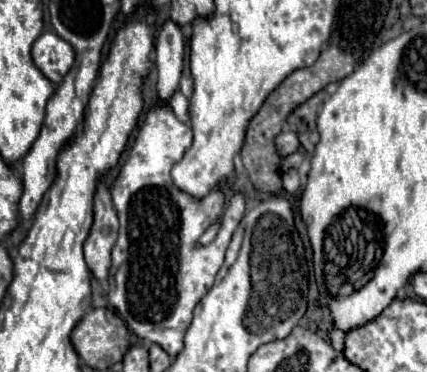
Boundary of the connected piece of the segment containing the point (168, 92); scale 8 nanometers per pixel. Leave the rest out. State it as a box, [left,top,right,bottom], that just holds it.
[157,19,183,101]

